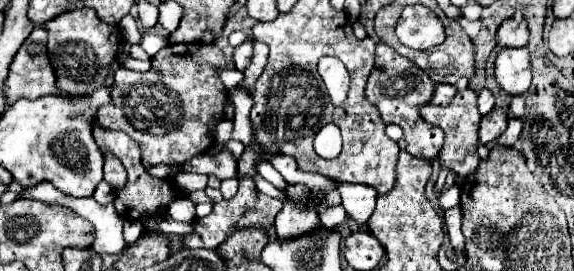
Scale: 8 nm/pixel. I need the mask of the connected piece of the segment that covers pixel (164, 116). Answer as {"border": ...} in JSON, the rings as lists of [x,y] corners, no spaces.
{"border":[[[169,44],[153,58],[153,68],[149,72],[135,72],[127,68],[115,70],[111,102],[99,108],[97,120],[103,128],[121,130],[135,140],[141,149],[143,166],[183,164],[197,154],[205,154],[215,144],[215,124],[223,120],[223,102],[227,96],[215,66],[225,66],[225,56],[215,44]]]}

